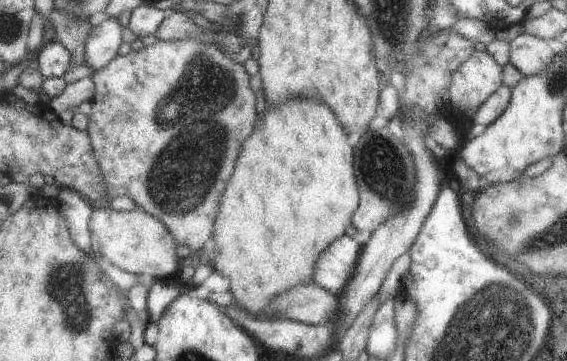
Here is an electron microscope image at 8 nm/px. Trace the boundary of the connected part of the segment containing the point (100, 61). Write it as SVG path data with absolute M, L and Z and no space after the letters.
M108 17L101 21L97 26L92 26L89 35L85 38L83 45L83 65L93 68L93 71L101 69L110 59L117 55L117 49L121 45L121 35L123 27L119 25L116 17Z

